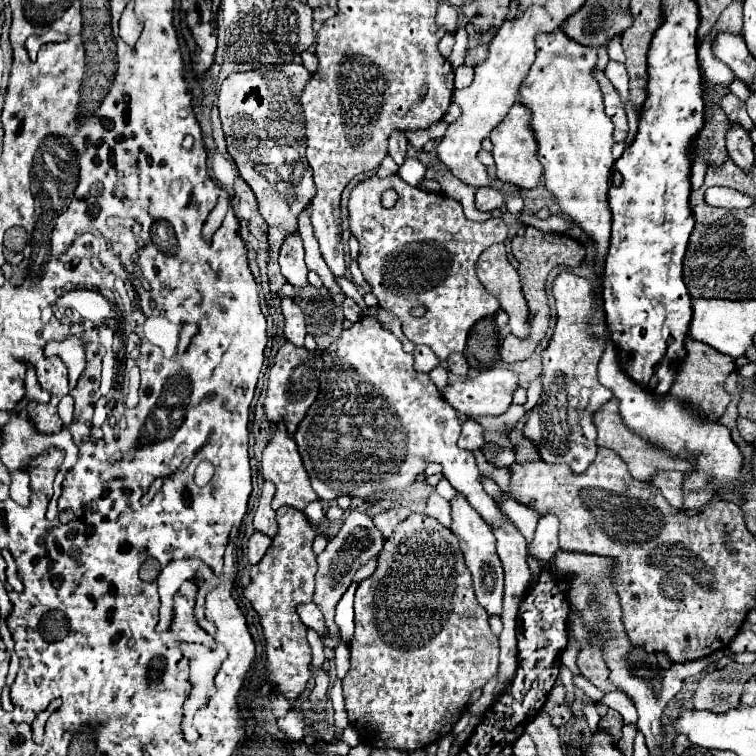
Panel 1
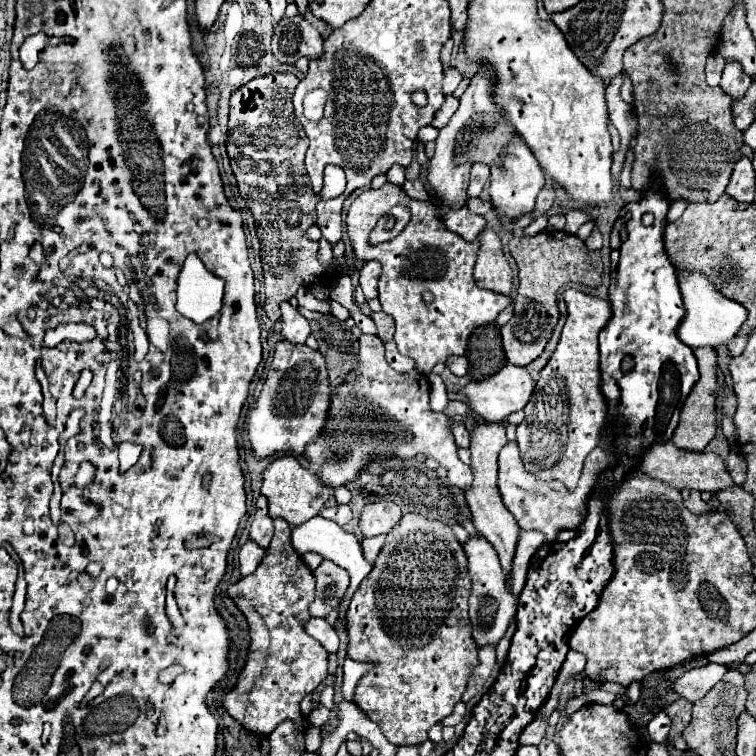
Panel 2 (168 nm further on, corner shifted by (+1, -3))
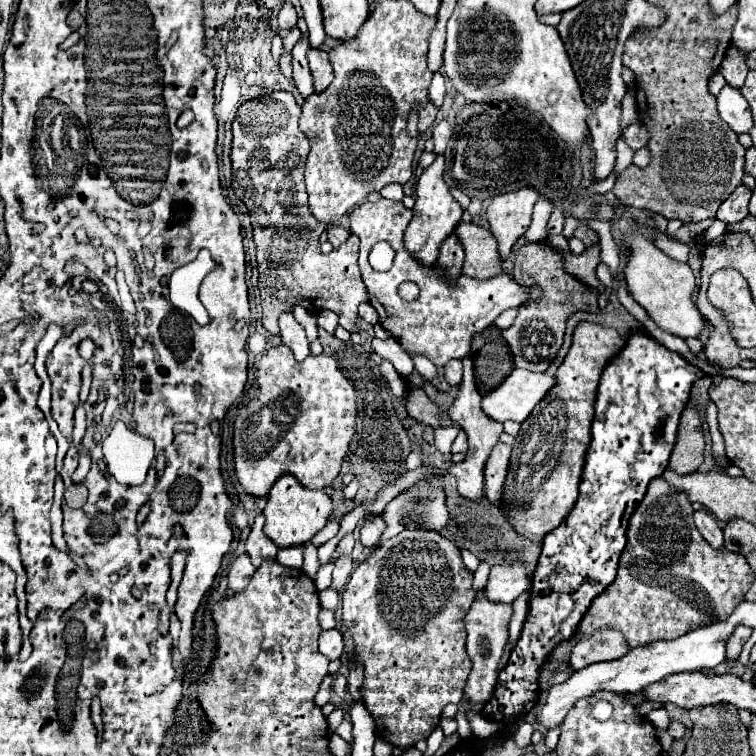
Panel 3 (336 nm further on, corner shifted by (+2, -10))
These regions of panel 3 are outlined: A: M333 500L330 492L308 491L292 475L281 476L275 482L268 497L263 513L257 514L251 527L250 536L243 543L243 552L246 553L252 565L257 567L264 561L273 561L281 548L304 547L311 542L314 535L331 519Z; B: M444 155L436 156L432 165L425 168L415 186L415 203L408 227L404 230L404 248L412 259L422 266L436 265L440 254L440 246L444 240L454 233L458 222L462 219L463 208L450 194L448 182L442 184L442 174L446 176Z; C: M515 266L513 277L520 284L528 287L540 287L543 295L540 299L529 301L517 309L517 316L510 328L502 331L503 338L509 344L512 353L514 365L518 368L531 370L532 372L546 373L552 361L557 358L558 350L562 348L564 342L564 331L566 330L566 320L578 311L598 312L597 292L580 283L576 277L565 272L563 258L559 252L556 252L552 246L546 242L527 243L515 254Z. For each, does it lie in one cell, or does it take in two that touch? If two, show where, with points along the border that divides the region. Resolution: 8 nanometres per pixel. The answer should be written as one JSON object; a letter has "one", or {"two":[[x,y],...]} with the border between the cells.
{"A":{"two":[[263,513],[263,533],[279,548]]},"B":"one","C":"one"}

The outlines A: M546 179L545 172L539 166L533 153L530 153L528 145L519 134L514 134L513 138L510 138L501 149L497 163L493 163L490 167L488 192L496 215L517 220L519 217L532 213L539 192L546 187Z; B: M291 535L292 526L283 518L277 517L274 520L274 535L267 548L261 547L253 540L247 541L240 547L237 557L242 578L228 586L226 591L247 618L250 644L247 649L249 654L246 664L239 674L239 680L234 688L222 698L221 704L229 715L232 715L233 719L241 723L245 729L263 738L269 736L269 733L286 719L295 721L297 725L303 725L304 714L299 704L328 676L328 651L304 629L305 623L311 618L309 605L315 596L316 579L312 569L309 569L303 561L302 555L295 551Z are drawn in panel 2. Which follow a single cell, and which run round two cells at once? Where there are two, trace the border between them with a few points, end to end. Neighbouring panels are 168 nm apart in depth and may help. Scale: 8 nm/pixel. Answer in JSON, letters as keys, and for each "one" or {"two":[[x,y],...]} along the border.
{"A":"one","B":{"two":[[266,548],[264,556],[254,570],[242,577]]}}

